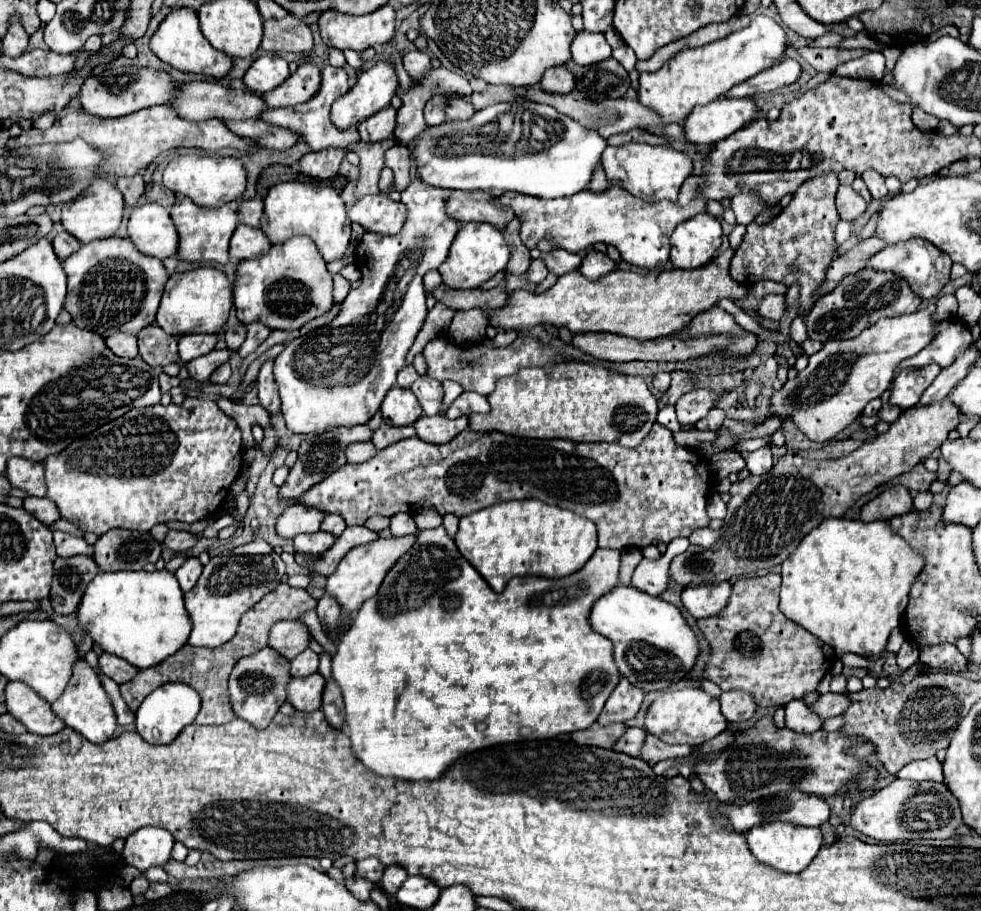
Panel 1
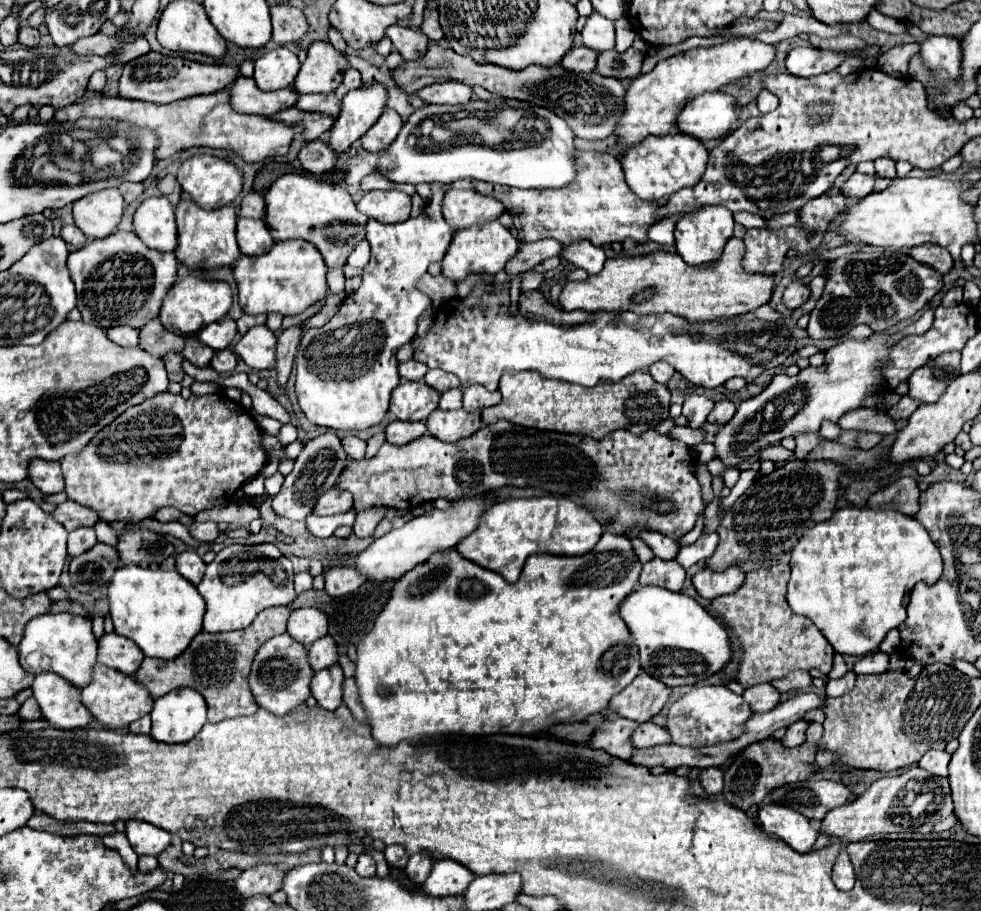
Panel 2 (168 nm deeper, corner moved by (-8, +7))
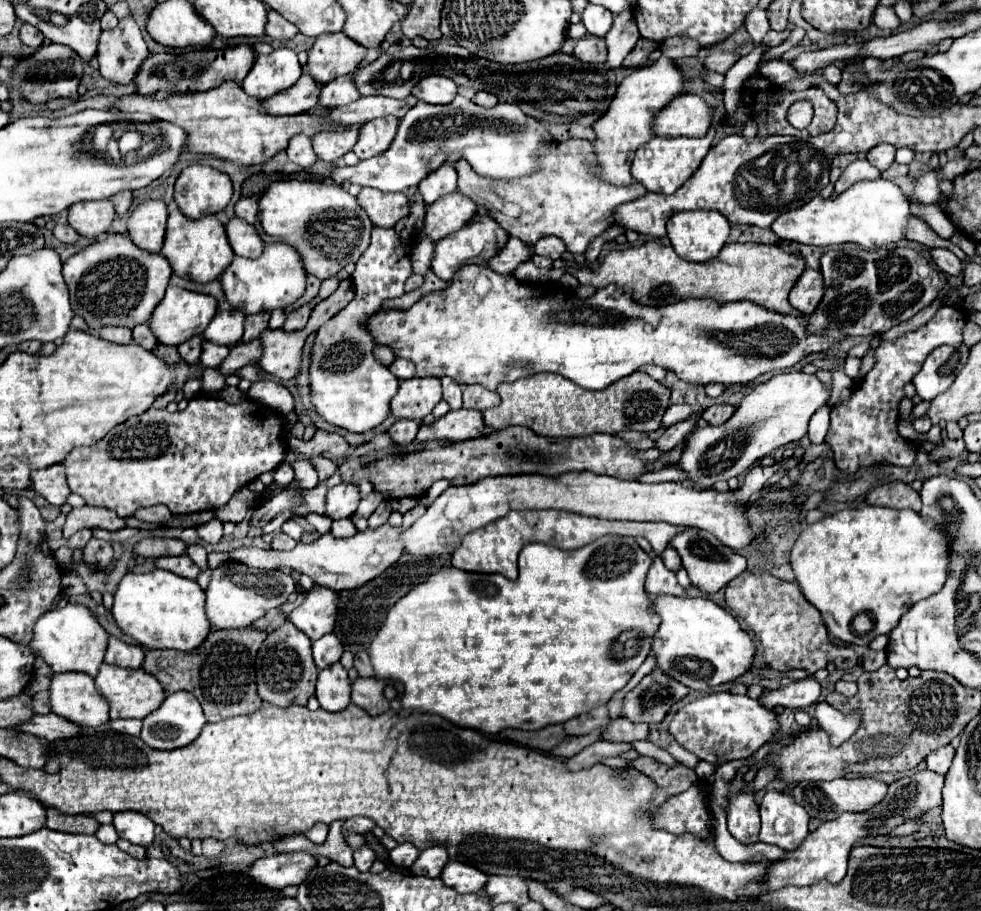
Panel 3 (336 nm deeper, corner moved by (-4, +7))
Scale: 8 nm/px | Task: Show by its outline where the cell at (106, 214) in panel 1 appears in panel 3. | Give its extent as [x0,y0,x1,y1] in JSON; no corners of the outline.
[69,200,115,238]

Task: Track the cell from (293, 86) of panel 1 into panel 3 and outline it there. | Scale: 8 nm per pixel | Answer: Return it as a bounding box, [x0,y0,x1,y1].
[305,32,367,84]

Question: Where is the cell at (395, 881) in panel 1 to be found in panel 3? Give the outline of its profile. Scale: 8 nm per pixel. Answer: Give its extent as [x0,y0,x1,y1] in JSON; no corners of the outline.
[411,846,449,878]

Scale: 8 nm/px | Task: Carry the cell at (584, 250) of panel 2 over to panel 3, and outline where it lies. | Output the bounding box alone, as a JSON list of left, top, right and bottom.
[531,236,565,258]

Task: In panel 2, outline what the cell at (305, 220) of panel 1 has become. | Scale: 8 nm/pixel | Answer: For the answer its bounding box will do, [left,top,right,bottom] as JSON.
[265,174,369,268]

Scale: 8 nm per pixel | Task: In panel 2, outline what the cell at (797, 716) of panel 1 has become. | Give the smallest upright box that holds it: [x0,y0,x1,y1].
[783,720,809,746]

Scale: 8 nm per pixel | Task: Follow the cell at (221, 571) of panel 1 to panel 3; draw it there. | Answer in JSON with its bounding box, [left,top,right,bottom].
[207,564,295,630]

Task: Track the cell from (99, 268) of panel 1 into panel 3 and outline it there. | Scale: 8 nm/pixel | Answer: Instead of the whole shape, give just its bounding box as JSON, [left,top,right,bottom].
[63,234,171,332]

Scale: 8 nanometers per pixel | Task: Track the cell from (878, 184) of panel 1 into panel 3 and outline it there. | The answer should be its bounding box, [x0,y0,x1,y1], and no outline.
[867,142,895,172]

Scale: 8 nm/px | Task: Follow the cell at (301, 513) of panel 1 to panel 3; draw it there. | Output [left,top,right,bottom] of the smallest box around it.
[327,482,359,520]

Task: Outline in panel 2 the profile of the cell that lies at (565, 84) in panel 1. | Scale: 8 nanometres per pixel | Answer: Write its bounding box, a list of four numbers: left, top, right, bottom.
[561,46,597,72]

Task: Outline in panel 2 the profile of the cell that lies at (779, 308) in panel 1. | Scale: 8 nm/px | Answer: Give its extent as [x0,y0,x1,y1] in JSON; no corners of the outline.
[783,280,811,310]

